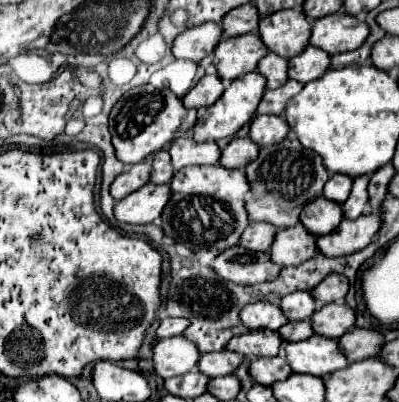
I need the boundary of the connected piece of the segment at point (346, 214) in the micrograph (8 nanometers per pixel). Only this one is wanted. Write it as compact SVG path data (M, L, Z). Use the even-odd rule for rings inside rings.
M357 176L353 180L351 196L343 204L343 218L355 220L355 218L359 218L365 212L365 204L369 200L367 198L367 184L369 184L369 176Z

